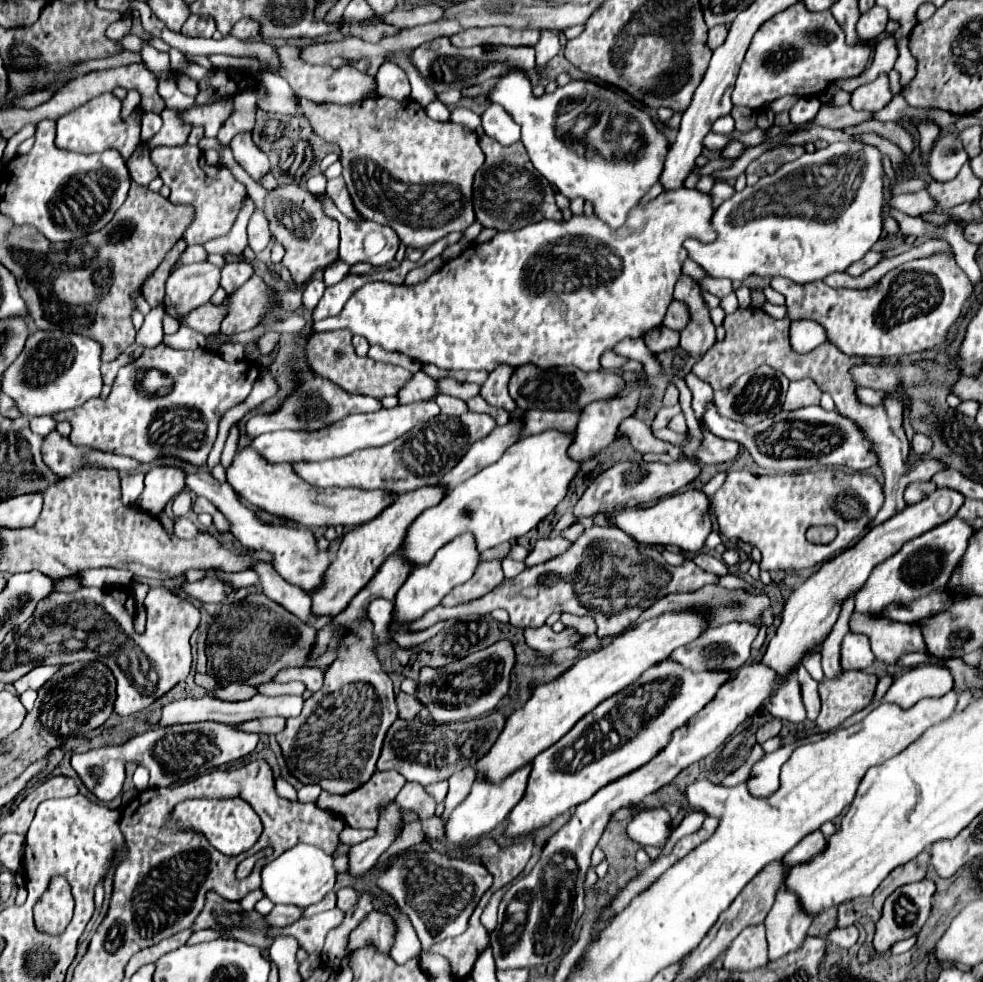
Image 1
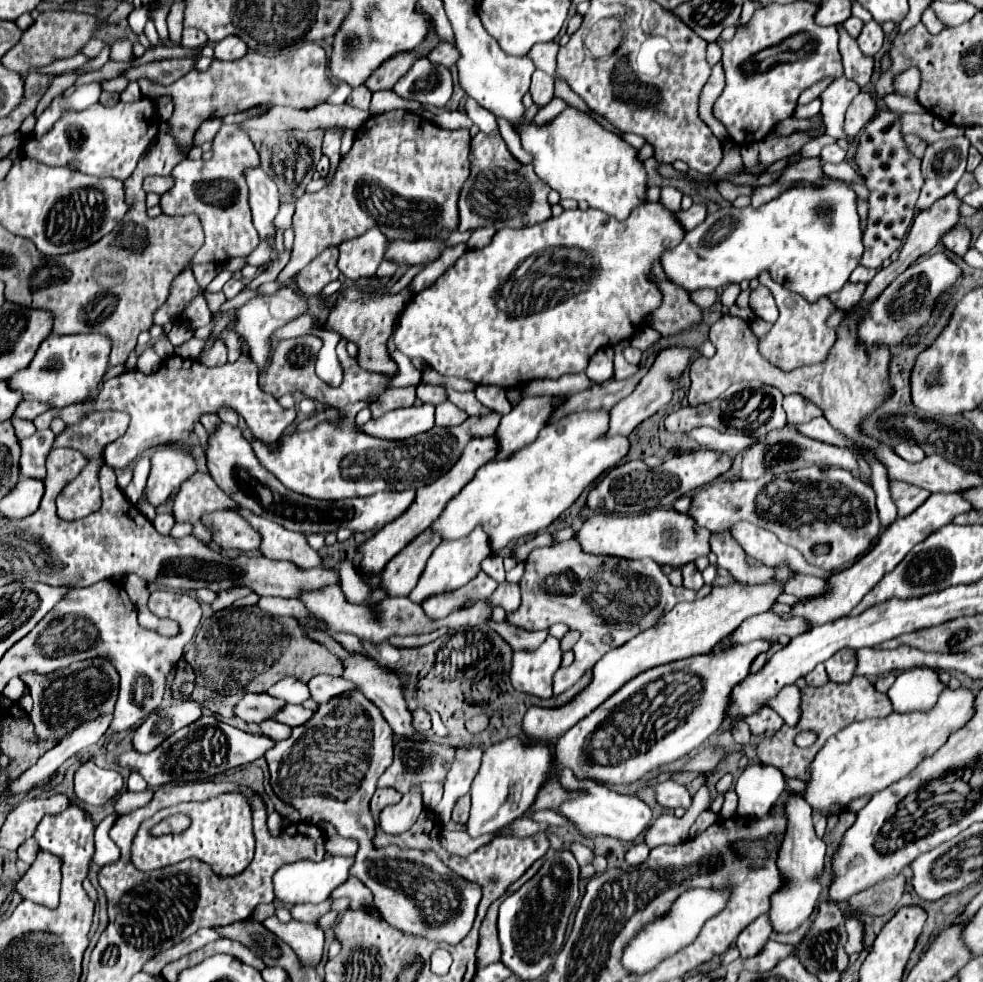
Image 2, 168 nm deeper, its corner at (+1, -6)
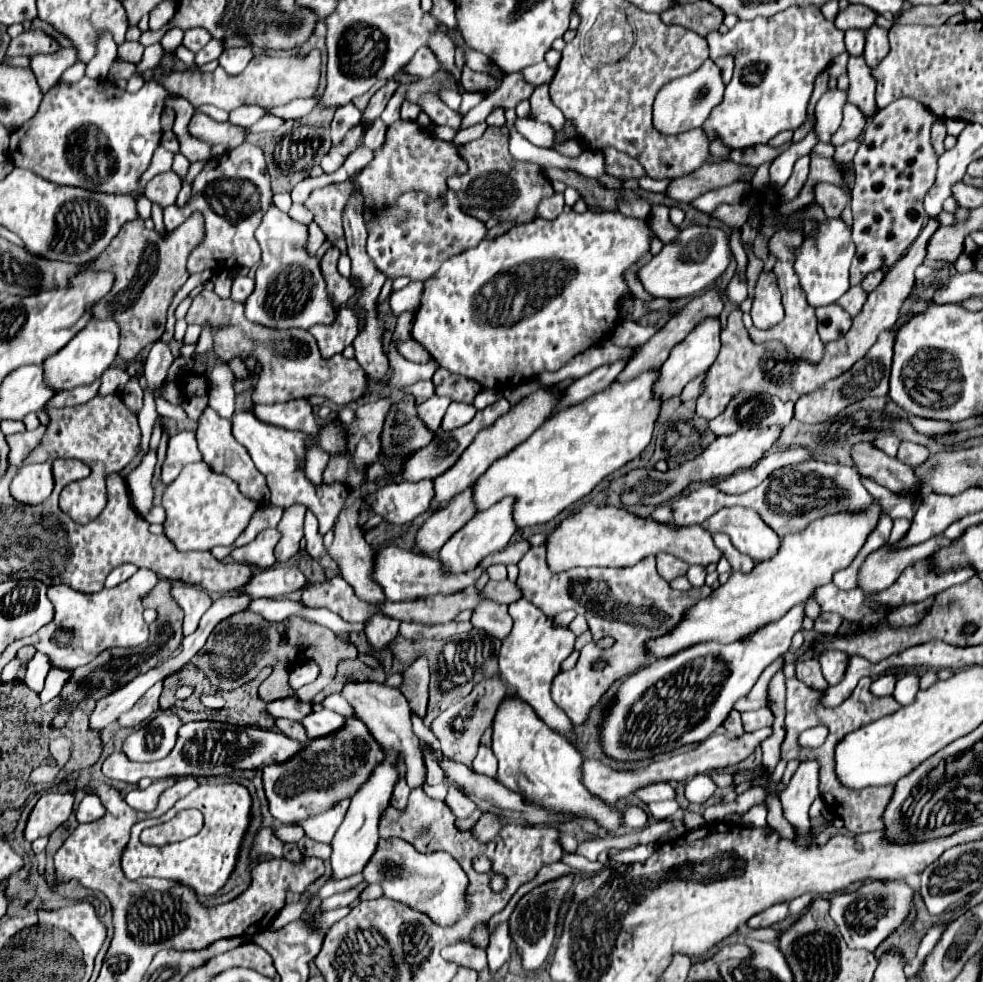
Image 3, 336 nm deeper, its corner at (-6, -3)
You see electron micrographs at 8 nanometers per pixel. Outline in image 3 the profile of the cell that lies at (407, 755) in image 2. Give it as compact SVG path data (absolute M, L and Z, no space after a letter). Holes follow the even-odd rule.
M401 778L401 782L397 782L395 790L393 790L393 798L391 798L391 806L397 810L405 810L407 808L407 782L405 778Z

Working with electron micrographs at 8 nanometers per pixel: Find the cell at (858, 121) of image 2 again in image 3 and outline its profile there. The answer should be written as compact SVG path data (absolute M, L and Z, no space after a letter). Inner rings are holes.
M845 104L843 108L843 120L839 130L831 136L831 144L833 146L841 146L849 140L857 140L863 134L865 128L865 118L861 118L861 110L857 110L857 106L849 106Z

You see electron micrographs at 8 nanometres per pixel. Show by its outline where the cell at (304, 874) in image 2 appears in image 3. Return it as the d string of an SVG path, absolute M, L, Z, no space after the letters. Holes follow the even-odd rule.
M381 746L383 752L383 760L373 768L371 776L361 784L361 788L357 790L357 794L351 798L351 806L343 818L343 824L339 826L335 838L341 840L333 840L331 842L331 866L333 866L333 878L345 878L351 874L361 872L369 858L373 856L377 842L379 842L379 820L383 816L383 812L389 806L391 800L391 792L395 782L399 780L401 772L399 772L399 752Z

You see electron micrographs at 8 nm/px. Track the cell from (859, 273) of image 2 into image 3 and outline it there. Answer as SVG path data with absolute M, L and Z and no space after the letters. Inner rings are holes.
M877 270L877 272L869 274L869 276L865 276L865 280L863 280L863 284L861 284L861 286L863 286L863 290L865 290L865 292L873 292L873 290L881 284L883 276L885 276L885 274L883 274L881 270Z

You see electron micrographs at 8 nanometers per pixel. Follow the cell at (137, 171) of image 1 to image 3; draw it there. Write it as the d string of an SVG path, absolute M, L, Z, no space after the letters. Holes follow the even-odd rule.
M163 172L163 174L157 174L145 186L145 198L149 198L153 204L159 204L161 208L167 208L175 204L179 190L181 190L179 176L175 172Z

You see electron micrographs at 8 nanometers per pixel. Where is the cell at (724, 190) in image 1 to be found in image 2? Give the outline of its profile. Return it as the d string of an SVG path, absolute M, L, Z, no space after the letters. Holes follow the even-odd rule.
M696 203L696 205L692 205L688 211L678 211L678 213L676 213L678 221L682 223L682 227L684 227L686 231L694 229L696 225L700 225L700 223L706 219L706 215L708 215L706 203Z

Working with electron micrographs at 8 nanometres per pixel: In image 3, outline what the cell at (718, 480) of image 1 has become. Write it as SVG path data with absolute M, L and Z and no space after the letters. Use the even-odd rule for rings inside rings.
M665 502L657 505L649 518L662 523L670 522L673 518L673 510L671 510L670 505L667 505L667 502Z

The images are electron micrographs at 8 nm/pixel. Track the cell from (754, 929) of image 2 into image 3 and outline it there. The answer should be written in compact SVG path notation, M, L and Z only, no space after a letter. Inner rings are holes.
M781 902L781 904L775 904L775 906L771 906L771 908L755 914L753 918L749 918L747 926L749 928L769 928L769 926L785 920L787 914L789 914L789 904Z

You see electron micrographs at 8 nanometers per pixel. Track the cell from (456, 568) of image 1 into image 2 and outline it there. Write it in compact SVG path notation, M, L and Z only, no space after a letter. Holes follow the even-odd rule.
M476 527L468 537L462 537L462 539L456 539L456 541L446 541L446 543L440 543L434 553L430 555L428 563L426 563L426 569L424 573L420 575L420 581L418 585L410 591L410 599L418 605L422 605L428 597L434 597L434 595L440 595L440 593L446 593L446 591L454 591L458 587L464 587L468 581L472 581L472 577L480 571L480 563L482 559L486 559L488 555L492 553L490 549L490 543L488 543L488 537L486 533L482 531L482 527Z

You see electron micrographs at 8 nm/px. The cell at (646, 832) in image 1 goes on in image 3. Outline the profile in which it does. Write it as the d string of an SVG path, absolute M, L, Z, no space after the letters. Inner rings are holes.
M517 696L503 698L497 708L491 750L499 762L499 782L509 790L521 792L519 776L525 776L533 784L537 792L535 800L541 802L541 806L549 806L551 810L565 810L567 814L581 814L587 824L593 824L595 830L605 832L617 830L619 824L627 824L629 828L643 828L647 824L647 814L641 808L629 806L625 812L619 812L597 800L597 796L589 794L585 786L581 786L581 754L573 744L549 730L537 718L537 714L533 714L533 708Z

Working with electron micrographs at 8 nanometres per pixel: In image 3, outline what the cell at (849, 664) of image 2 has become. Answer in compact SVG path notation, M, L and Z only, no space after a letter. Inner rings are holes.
M829 650L819 656L821 672L823 672L823 678L827 680L827 684L837 684L841 680L841 674L845 674L845 658L847 658L847 654L839 652L839 650Z

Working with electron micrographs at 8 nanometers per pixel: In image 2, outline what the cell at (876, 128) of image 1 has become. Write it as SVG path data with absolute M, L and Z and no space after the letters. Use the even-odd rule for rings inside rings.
M908 135L908 137L904 137L904 141L906 141L910 153L920 159L922 153L924 153L924 149L926 149L926 143L924 143L920 137L916 137L916 135Z

